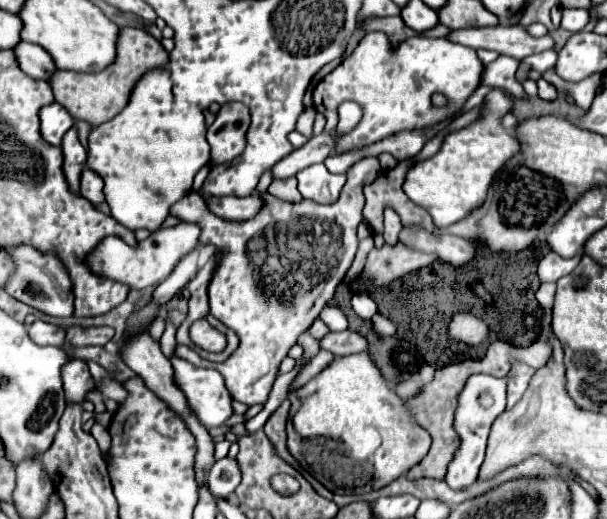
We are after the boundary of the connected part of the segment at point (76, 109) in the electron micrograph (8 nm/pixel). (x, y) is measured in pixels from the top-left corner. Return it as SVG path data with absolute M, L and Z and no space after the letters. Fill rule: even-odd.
M124 26L118 32L116 40L116 58L110 66L106 66L102 72L86 74L86 72L72 72L72 70L56 70L50 76L50 86L54 92L54 100L62 104L74 120L86 120L92 126L112 120L116 114L122 112L124 104L128 104L128 96L138 82L138 78L154 68L154 66L166 66L168 64L168 52L164 52L162 44L150 36L144 28L132 28Z

